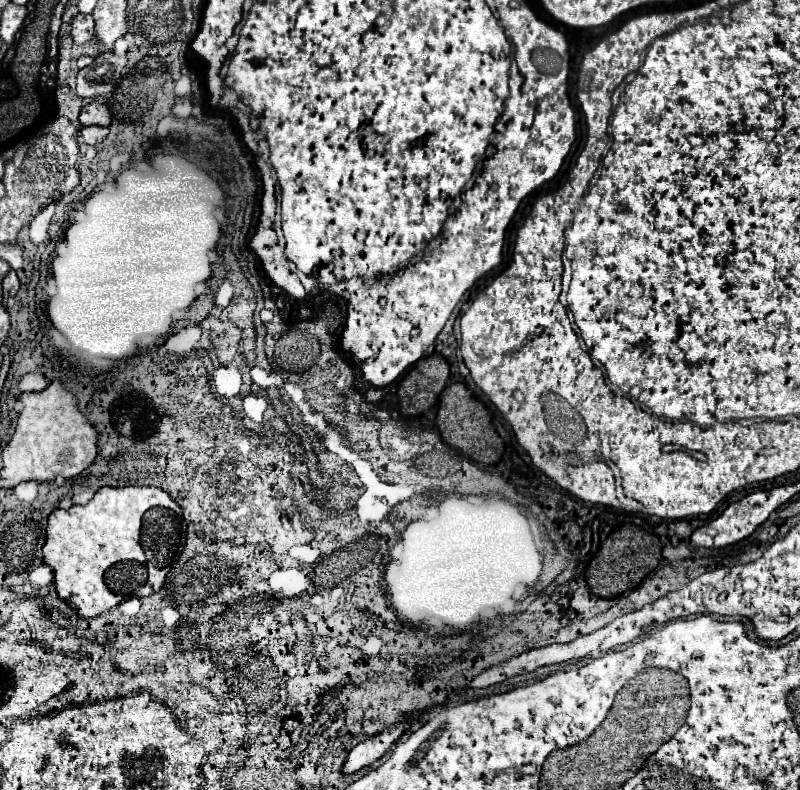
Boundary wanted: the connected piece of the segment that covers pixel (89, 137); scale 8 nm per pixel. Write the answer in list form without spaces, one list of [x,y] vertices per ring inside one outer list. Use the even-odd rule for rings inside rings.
[[[84,126],[80,134],[82,134],[86,144],[96,146],[96,144],[100,144],[108,136],[108,128],[102,128],[102,126]]]

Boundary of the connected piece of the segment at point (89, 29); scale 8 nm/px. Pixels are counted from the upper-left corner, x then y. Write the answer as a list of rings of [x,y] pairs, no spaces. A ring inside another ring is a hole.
[[[78,14],[72,22],[72,28],[70,28],[70,34],[72,34],[72,40],[76,44],[86,44],[94,38],[94,20],[90,14]]]

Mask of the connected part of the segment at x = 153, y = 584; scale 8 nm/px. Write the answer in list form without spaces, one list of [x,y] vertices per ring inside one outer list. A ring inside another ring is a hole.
[[[124,486],[124,488],[100,488],[94,498],[84,506],[70,506],[68,510],[56,510],[48,518],[44,562],[56,574],[56,590],[62,600],[72,604],[80,616],[98,616],[110,608],[122,604],[130,596],[150,596],[158,592],[170,572],[172,562],[182,554],[186,542],[186,522],[182,508],[174,498],[154,486]]]

